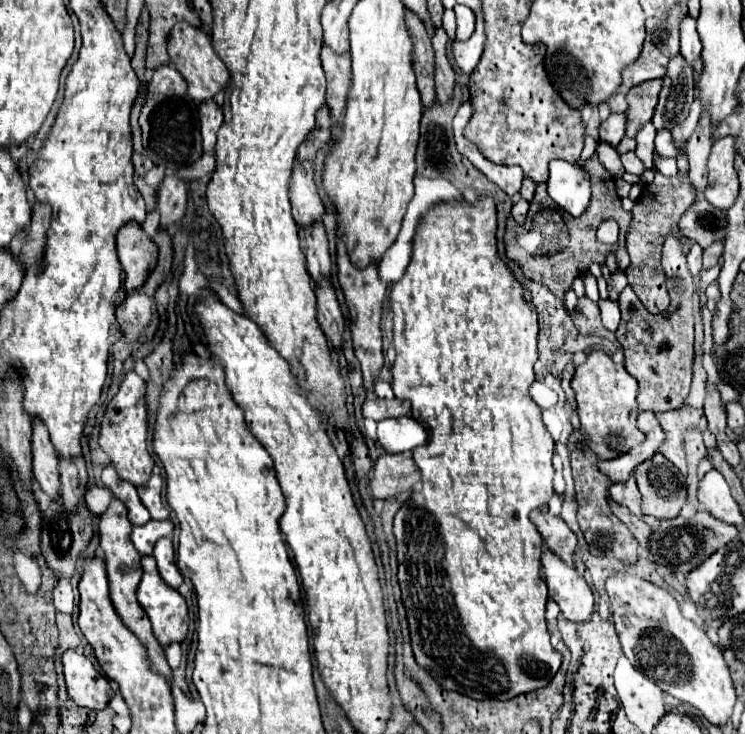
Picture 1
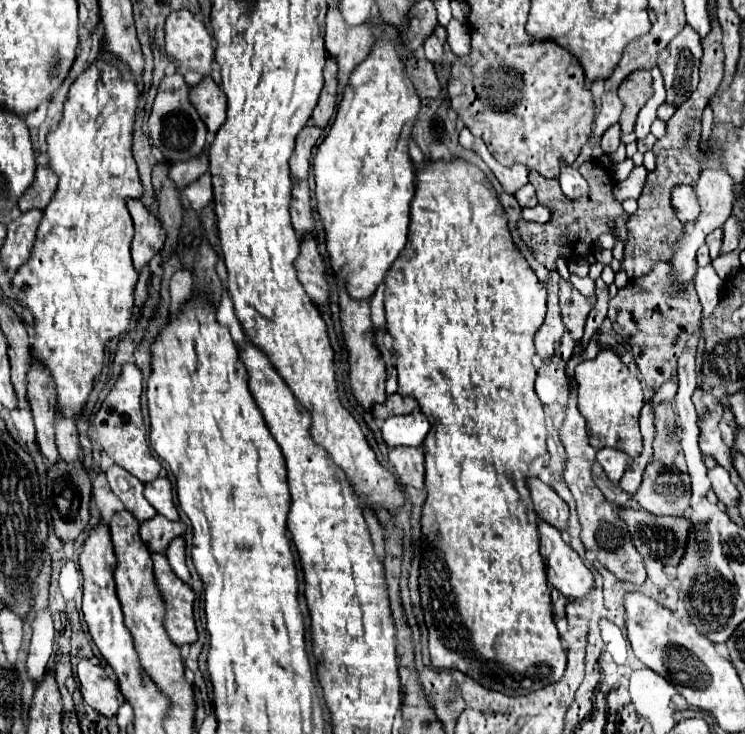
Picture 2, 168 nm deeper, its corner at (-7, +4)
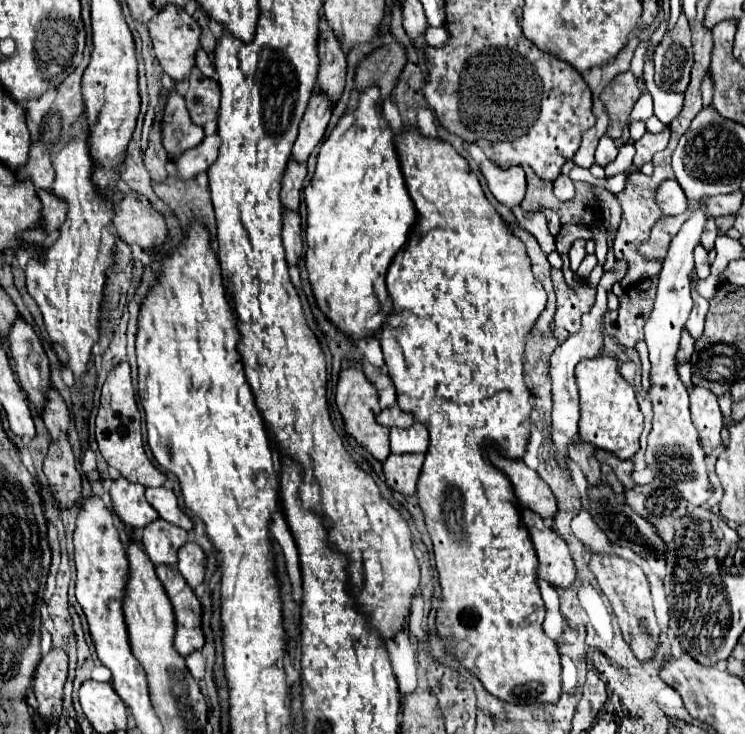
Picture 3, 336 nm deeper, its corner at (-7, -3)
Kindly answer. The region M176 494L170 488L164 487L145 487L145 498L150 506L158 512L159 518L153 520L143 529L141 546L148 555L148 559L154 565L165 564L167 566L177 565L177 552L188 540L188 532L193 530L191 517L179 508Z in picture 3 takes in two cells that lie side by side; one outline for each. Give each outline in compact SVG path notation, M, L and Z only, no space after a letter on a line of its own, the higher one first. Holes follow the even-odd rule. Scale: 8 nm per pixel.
M145 487L146 501L158 512L158 516L173 526L190 532L193 530L191 517L179 508L176 497L175 492L170 488Z
M162 518L153 520L143 529L141 546L154 565L177 565L177 552L188 540L187 530L177 528Z

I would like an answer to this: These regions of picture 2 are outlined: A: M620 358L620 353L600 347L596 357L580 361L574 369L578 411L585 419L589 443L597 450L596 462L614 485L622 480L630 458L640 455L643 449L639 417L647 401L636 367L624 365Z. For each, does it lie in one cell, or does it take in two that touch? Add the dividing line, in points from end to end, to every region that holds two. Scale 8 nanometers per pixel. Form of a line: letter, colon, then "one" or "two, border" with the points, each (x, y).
A: two, border (597, 450), (609, 446), (617, 448), (631, 457)

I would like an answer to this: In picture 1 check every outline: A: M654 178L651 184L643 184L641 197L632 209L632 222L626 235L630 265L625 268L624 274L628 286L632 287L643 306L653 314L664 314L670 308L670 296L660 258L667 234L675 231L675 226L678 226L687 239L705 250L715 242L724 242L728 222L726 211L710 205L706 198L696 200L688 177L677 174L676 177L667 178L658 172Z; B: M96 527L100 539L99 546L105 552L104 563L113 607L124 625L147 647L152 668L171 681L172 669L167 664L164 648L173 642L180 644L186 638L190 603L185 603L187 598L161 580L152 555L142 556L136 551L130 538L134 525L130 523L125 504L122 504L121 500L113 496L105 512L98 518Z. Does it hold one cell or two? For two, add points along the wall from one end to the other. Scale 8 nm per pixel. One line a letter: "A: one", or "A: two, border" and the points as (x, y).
A: two, border (695, 199), (680, 215), (678, 225)
B: two, border (142, 556), (142, 574), (136, 596), (150, 621), (156, 640), (164, 647)

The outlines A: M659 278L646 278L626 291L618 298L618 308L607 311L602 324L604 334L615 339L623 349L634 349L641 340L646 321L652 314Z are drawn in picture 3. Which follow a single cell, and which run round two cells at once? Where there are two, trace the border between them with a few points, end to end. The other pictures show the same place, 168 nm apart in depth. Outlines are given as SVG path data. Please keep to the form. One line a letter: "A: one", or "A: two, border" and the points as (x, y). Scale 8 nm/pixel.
A: one

